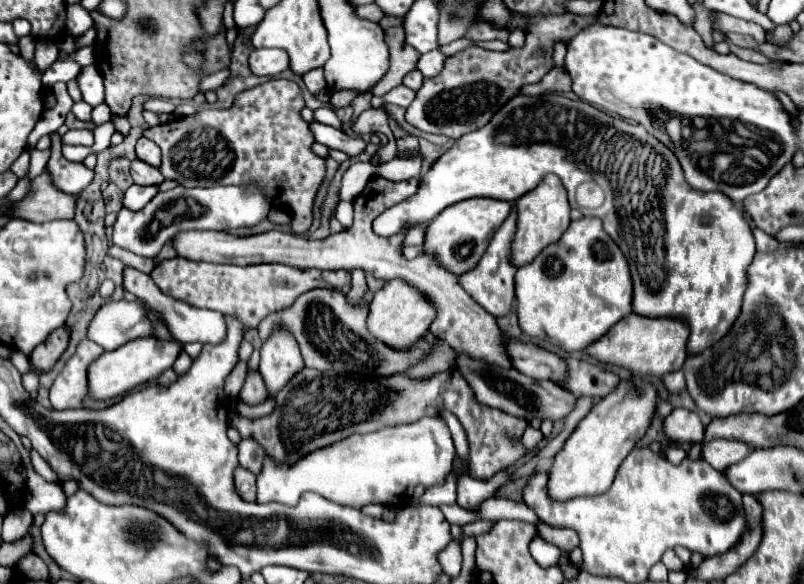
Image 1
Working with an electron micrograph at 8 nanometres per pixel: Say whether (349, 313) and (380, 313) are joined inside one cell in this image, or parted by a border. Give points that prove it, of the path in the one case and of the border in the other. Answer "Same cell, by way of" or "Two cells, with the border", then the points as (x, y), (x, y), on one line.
Two cells, with the border (374, 293), (367, 318), (369, 332), (377, 340), (381, 340), (387, 346), (397, 349)

